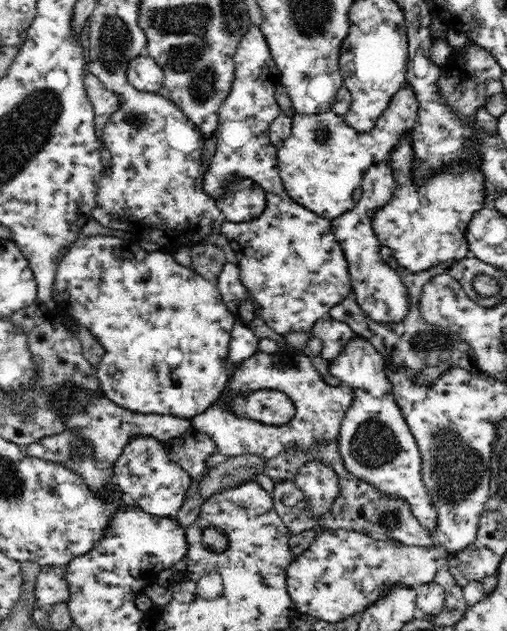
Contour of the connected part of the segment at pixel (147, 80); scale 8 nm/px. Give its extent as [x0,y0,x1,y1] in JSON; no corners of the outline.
[126,54,163,94]

